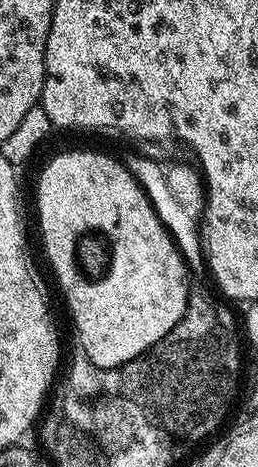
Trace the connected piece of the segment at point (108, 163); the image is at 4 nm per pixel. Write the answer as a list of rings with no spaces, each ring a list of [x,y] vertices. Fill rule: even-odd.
[[[70,150],[67,154],[56,155],[38,178],[38,226],[42,229],[42,246],[46,249],[46,258],[54,269],[54,278],[62,289],[62,298],[70,309],[70,318],[78,329],[77,345],[92,364],[100,368],[124,365],[128,360],[143,354],[148,347],[155,346],[184,316],[186,304],[190,300],[192,278],[186,275],[186,262],[178,251],[181,250],[179,243],[175,242],[165,224],[158,219],[150,198],[118,158],[109,158],[94,150]]]

